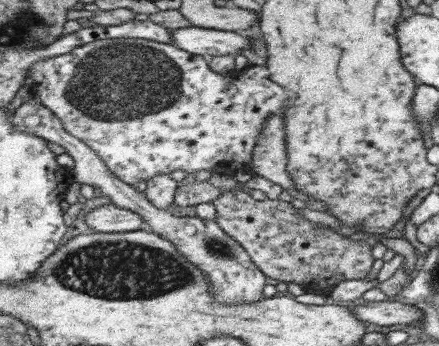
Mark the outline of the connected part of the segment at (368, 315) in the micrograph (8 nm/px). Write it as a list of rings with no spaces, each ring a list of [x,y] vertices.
[[[368,301],[367,304],[362,305],[352,304],[350,311],[356,316],[356,320],[362,323],[372,322],[384,329],[393,324],[422,323],[422,310],[398,301]]]

